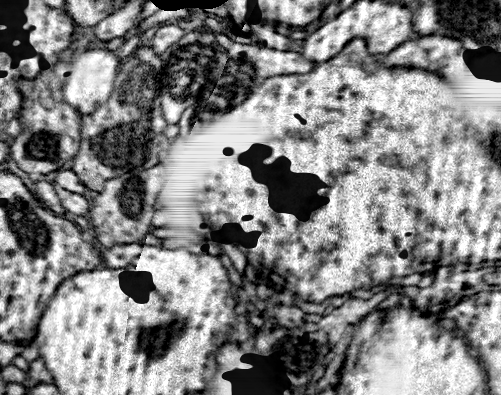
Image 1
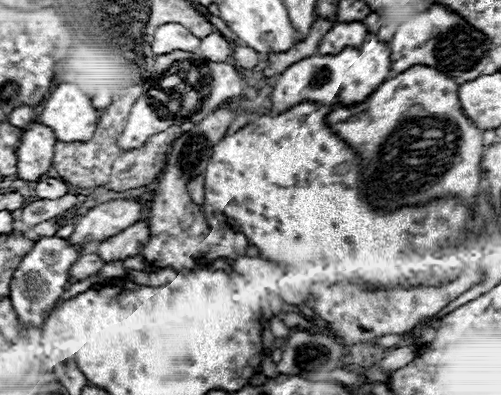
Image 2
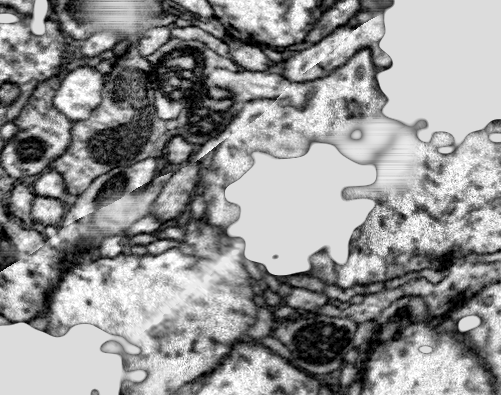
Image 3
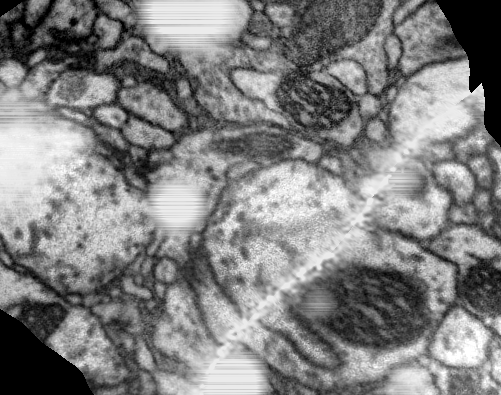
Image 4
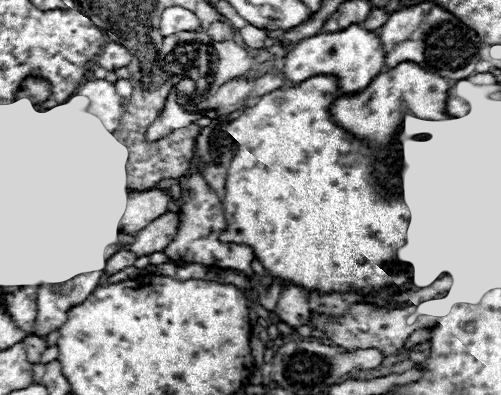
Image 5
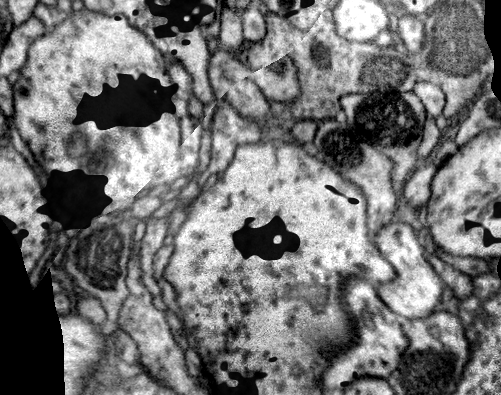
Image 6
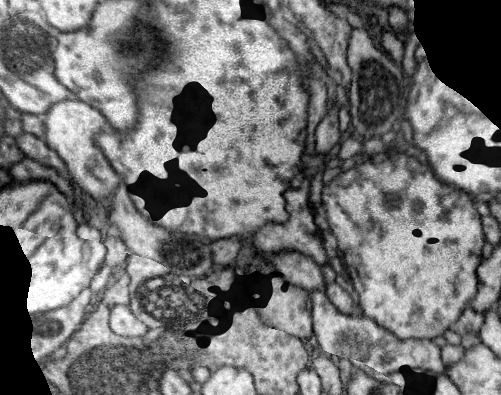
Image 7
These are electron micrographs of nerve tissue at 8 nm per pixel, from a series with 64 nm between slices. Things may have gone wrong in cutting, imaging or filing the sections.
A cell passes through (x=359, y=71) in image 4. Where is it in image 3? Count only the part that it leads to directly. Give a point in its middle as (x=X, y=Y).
(x=156, y=38)

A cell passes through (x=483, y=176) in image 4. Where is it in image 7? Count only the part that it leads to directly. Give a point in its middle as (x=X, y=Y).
(x=7, y=154)

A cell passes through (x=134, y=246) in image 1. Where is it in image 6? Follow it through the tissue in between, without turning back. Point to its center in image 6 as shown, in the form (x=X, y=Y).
(x=180, y=78)

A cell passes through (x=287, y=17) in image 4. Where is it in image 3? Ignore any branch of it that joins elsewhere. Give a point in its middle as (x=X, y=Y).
(x=102, y=41)

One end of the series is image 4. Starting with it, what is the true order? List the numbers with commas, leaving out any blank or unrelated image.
4, 2, 5, 7, 6, 3, 1

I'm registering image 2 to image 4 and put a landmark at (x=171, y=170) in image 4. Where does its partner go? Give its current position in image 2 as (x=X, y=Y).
(x=168, y=249)

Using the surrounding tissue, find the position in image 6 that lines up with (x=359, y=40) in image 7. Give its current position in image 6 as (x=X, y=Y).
(x=112, y=307)

